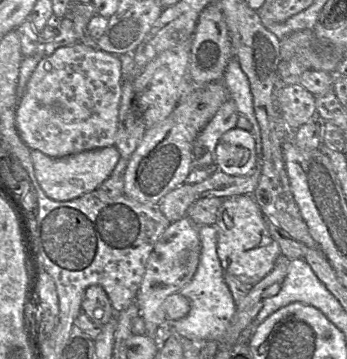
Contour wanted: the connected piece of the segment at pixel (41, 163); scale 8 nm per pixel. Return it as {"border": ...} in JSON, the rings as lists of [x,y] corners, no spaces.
{"border":[[[113,145],[100,149],[83,151],[60,158],[50,157],[38,150],[31,149],[31,159],[37,181],[45,195],[54,201],[69,201],[99,188],[111,175],[121,158]]]}

